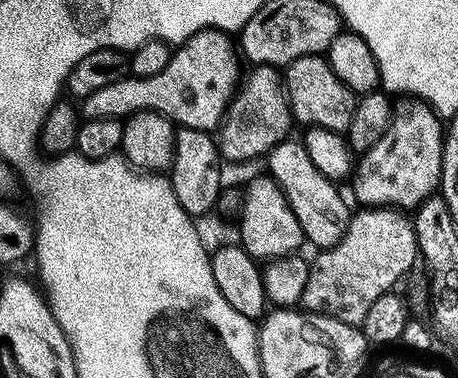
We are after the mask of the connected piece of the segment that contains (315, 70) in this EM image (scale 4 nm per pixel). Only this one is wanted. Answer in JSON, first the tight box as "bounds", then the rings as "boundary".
{"bounds":[282,54,357,132],"boundary":[[[319,54],[302,56],[294,60],[282,74],[284,92],[288,99],[288,109],[293,119],[301,122],[301,127],[321,126],[337,132],[347,131],[350,120],[354,116],[357,95],[352,93],[330,68],[327,57]]]}

